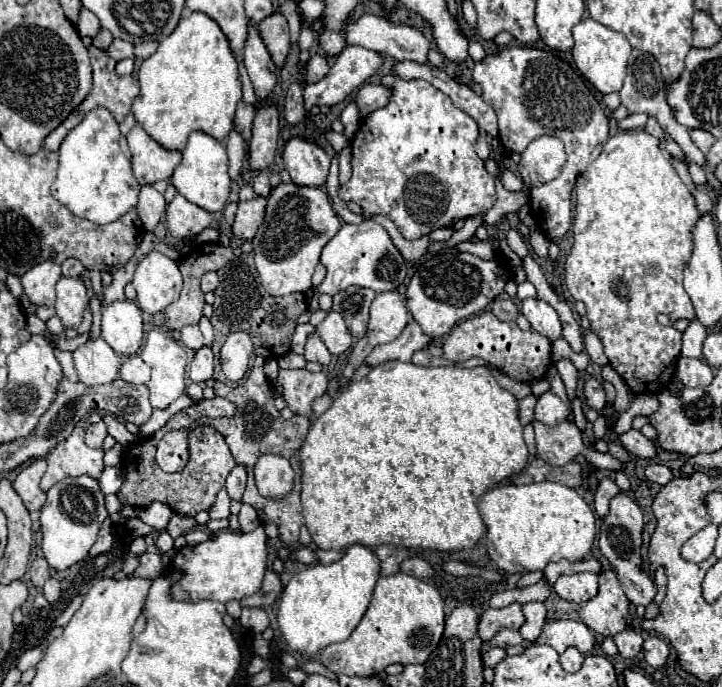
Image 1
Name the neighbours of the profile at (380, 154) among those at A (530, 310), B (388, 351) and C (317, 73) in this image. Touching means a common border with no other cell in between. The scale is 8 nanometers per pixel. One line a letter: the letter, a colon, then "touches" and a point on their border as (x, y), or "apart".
A: apart
B: apart
C: apart

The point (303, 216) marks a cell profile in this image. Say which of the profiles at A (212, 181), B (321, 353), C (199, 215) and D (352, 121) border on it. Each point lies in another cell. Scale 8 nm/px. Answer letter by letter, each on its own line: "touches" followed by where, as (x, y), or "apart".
A: apart
B: apart
C: apart
D: apart

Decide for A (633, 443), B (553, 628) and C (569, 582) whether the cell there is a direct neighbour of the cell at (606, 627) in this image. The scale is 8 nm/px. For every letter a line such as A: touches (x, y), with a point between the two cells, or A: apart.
A: apart
B: touches (587, 626)
C: touches (595, 594)

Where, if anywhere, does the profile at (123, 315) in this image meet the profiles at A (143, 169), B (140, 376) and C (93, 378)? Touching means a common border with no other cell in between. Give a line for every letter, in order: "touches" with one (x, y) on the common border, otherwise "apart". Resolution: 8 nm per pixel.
A: apart
B: touches (129, 354)
C: touches (109, 345)

